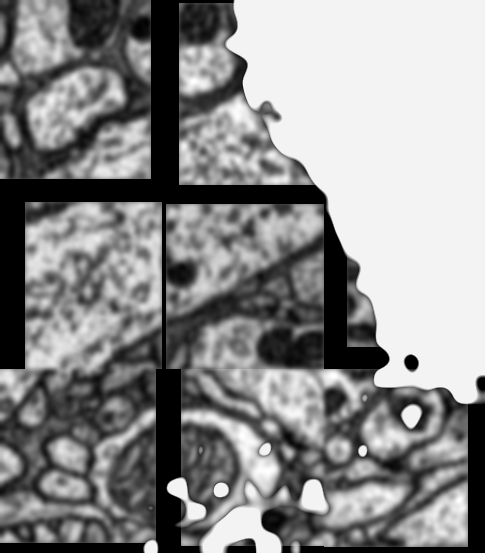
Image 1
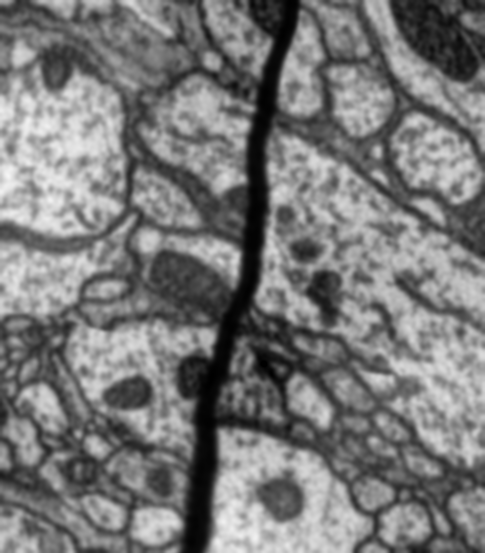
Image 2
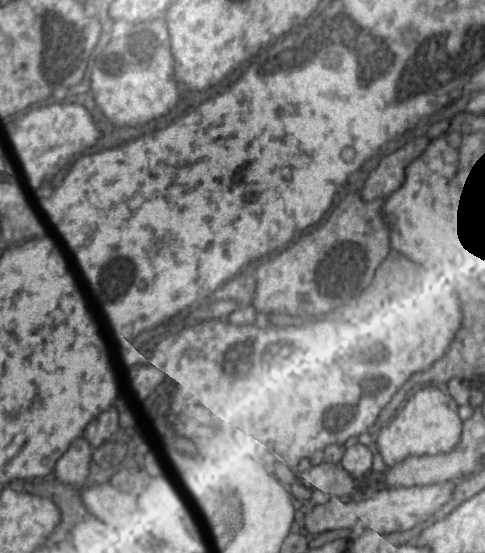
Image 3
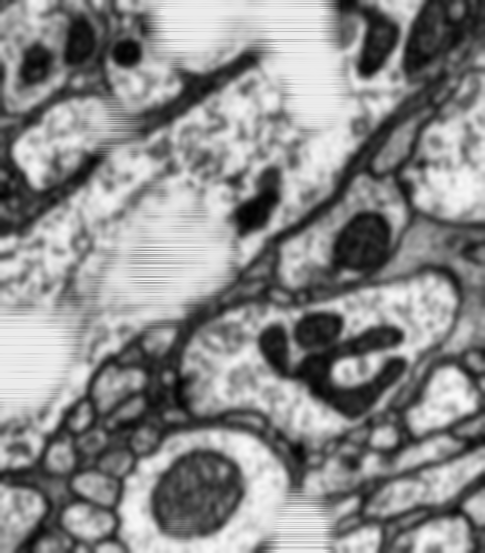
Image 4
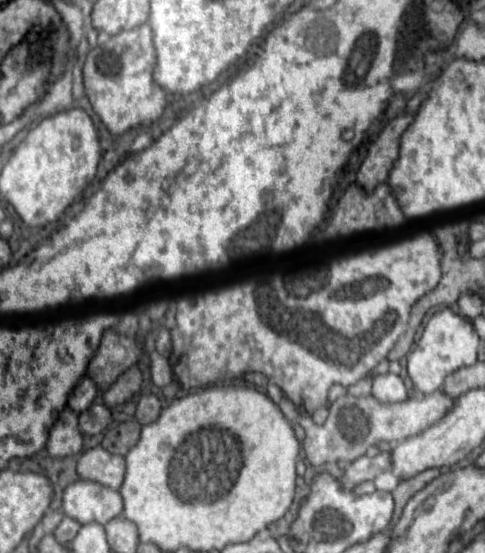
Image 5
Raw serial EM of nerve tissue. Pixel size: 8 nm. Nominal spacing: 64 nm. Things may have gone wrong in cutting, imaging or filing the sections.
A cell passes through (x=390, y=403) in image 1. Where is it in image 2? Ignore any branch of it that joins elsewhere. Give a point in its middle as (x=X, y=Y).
(x=36, y=398)

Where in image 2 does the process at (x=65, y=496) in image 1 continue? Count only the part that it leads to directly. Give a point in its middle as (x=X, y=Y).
(x=405, y=524)

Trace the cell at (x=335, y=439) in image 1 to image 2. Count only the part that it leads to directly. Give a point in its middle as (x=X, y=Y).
(x=97, y=449)

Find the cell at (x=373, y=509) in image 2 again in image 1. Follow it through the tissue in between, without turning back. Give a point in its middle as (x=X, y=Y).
(x=65, y=453)

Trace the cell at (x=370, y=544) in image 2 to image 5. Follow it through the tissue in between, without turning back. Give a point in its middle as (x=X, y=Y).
(x=123, y=536)

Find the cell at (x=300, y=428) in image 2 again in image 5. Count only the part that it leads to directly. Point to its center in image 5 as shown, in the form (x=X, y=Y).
(x=149, y=408)

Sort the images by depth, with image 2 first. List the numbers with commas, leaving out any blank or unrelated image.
2, 5, 4, 3, 1

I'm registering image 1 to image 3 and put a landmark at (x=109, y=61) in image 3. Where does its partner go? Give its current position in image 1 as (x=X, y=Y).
(x=137, y=25)

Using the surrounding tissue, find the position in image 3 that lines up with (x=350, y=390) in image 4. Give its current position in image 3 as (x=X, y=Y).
(x=328, y=405)

